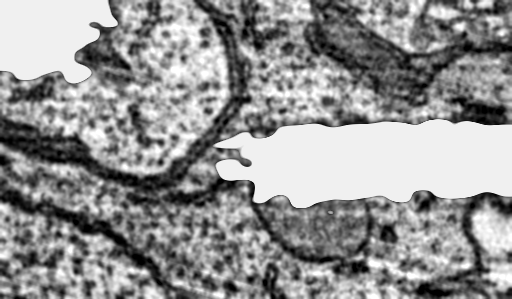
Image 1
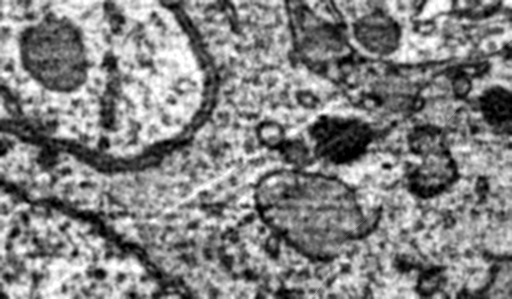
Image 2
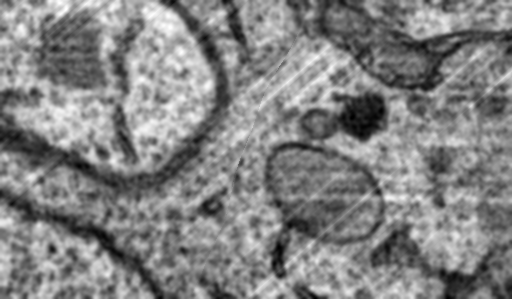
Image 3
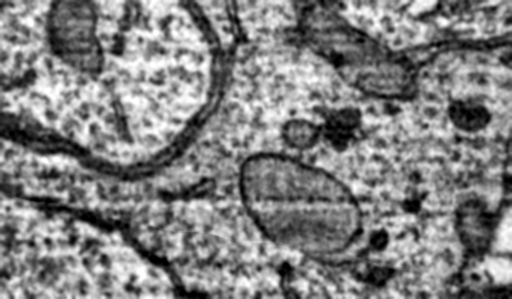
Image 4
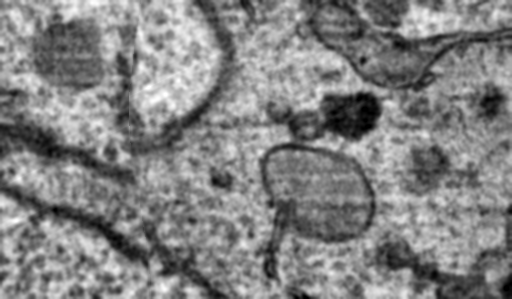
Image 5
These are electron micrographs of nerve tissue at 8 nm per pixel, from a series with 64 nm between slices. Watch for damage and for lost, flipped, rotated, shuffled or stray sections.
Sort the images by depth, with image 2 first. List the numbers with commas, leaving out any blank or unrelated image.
2, 5, 3, 4, 1

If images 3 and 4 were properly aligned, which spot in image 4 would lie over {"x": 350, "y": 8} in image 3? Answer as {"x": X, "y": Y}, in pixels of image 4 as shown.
{"x": 328, "y": 19}

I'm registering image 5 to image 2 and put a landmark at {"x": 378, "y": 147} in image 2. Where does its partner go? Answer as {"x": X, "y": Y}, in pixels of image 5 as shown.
{"x": 386, "y": 122}

